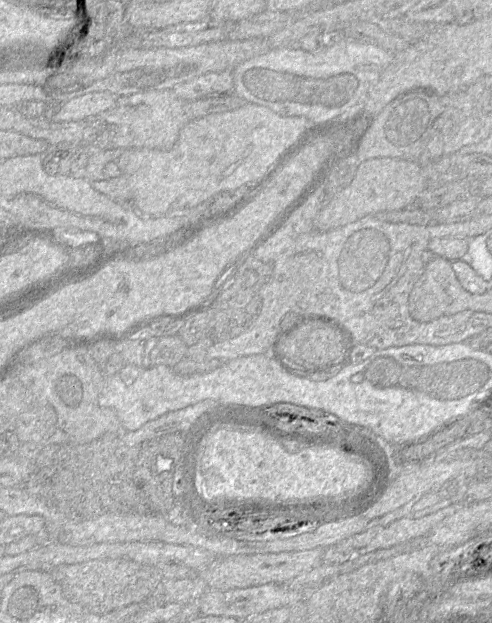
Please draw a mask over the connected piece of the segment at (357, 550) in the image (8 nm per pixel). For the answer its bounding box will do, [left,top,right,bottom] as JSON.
[323,504,463,563]

